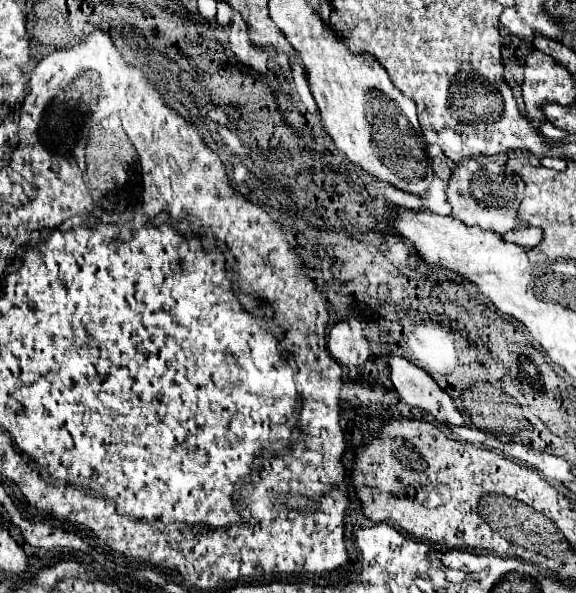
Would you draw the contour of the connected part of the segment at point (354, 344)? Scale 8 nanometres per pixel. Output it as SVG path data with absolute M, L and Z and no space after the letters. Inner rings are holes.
M353 317L341 319L335 323L335 327L329 333L327 349L335 357L335 361L339 361L347 367L351 367L351 365L359 367L371 355L369 343L363 337L361 327L353 327Z

